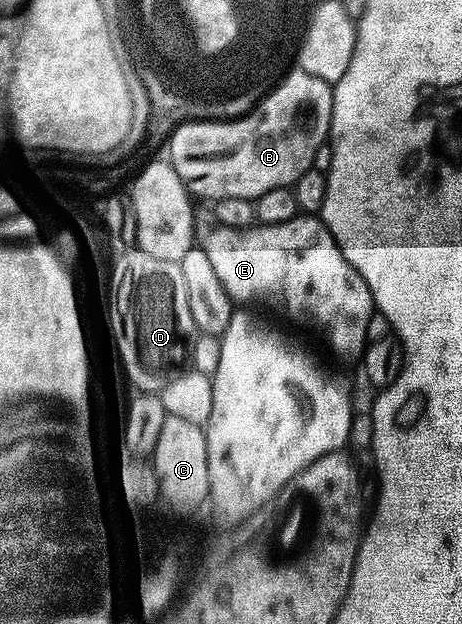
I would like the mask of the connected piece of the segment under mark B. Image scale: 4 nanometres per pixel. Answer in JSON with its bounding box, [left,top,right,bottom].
[168,72,334,200]

